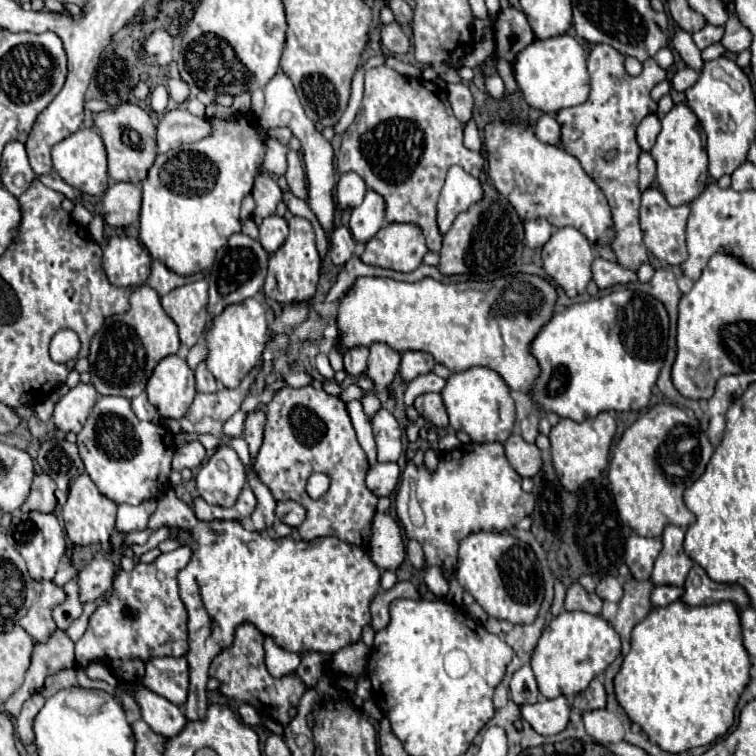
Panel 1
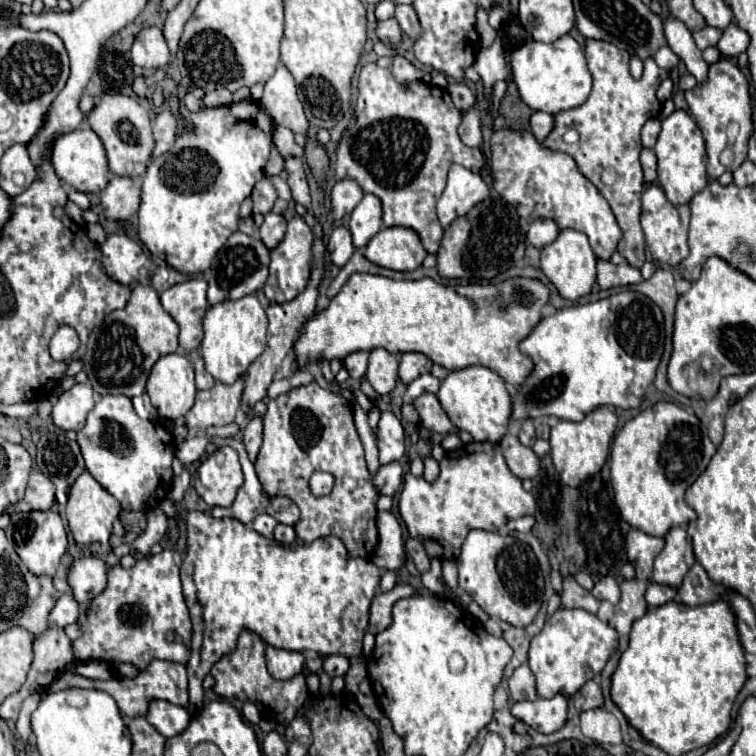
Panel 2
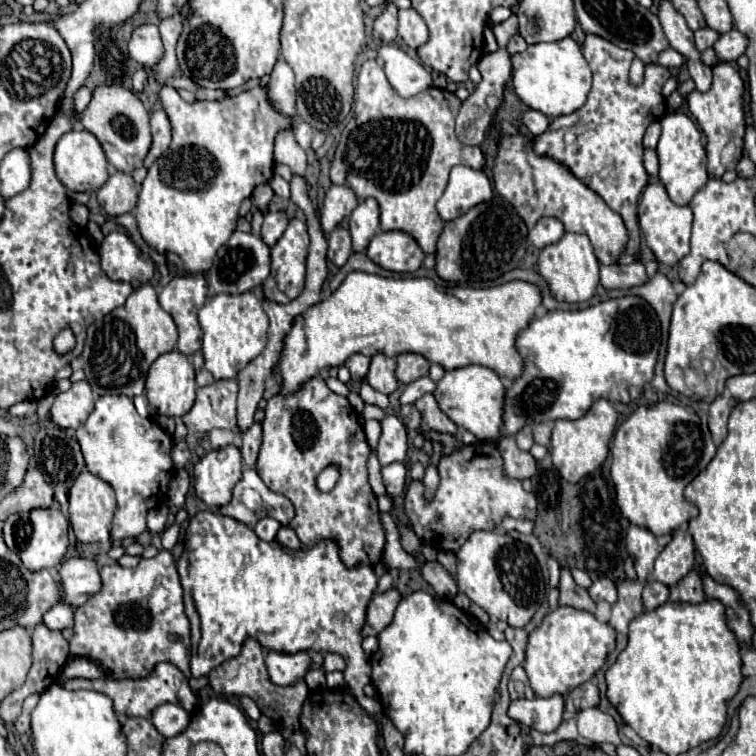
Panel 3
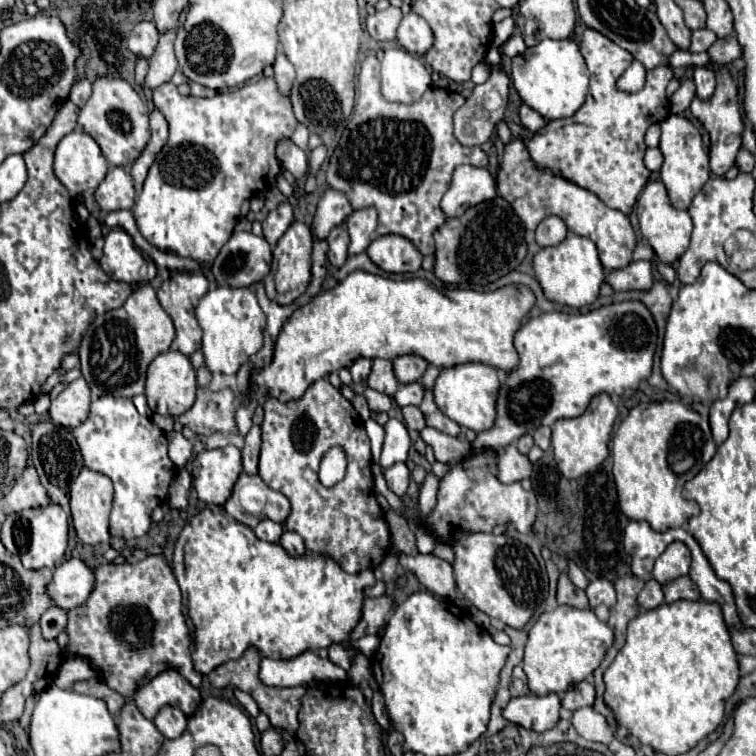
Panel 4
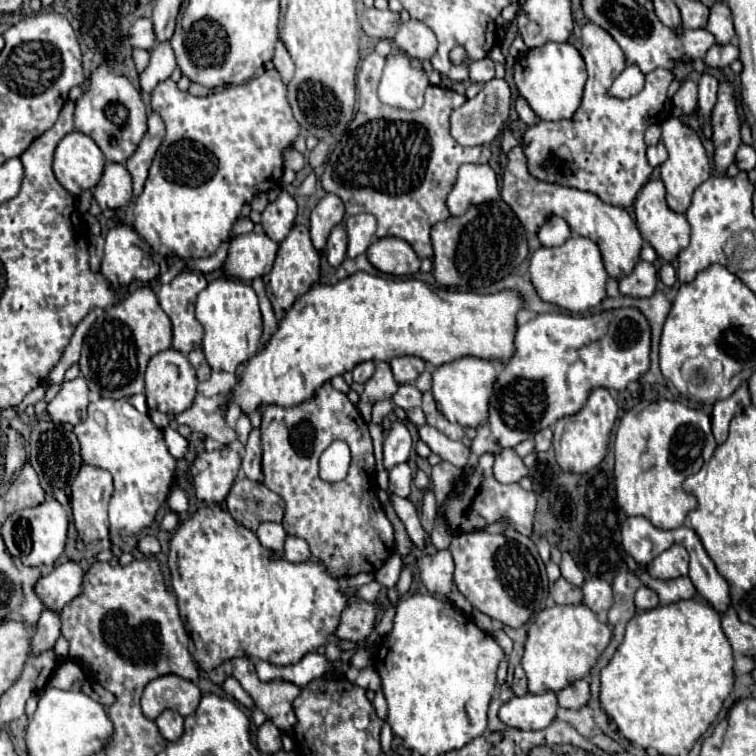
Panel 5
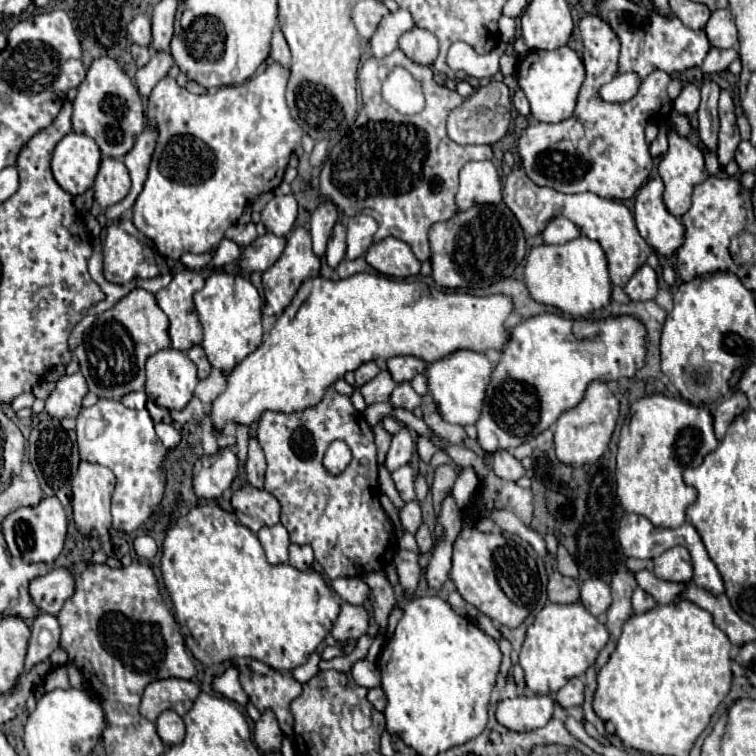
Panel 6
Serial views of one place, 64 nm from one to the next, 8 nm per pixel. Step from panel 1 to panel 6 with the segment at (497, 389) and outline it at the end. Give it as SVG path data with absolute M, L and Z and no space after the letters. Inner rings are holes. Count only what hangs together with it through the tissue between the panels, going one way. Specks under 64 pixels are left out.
M454 350L452 354L430 362L426 368L428 390L446 422L452 424L474 424L480 416L480 408L484 402L484 392L492 374L492 364L482 352L474 350Z

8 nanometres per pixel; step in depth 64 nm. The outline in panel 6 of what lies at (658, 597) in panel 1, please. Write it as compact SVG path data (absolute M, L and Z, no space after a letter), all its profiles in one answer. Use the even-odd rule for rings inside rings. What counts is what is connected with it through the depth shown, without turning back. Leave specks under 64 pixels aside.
M636 588L636 590L634 590L634 594L632 594L632 608L634 608L636 614L648 612L648 610L652 610L654 606L656 606L656 602L654 602L654 598L652 598L648 592L644 592L642 588Z

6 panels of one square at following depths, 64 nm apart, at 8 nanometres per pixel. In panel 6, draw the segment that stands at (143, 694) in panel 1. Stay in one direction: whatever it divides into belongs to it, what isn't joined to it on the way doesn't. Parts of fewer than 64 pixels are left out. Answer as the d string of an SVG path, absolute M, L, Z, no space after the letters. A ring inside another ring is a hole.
M166 710L156 720L156 732L166 746L180 744L180 740L184 740L184 722L176 712Z

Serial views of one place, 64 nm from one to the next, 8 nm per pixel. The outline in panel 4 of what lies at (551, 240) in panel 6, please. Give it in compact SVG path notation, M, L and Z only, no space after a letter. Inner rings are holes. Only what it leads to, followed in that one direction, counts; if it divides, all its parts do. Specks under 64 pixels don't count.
M548 216L540 222L540 226L536 228L536 242L540 246L552 246L552 244L560 244L560 240L564 240L564 236L568 234L566 224L558 218L558 216Z

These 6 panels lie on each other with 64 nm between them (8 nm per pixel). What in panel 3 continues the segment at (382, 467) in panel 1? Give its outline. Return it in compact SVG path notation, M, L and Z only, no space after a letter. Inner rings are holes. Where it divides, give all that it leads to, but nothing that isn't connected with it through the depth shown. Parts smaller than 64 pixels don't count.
M394 462L382 468L382 478L390 496L400 496L406 488L406 468L402 462Z

